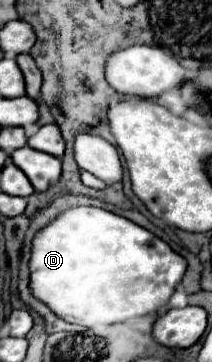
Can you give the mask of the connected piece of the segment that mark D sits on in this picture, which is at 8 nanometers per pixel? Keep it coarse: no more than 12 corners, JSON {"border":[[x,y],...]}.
{"border":[[70,207],[30,249],[66,323],[156,313],[186,261],[144,227]]}

